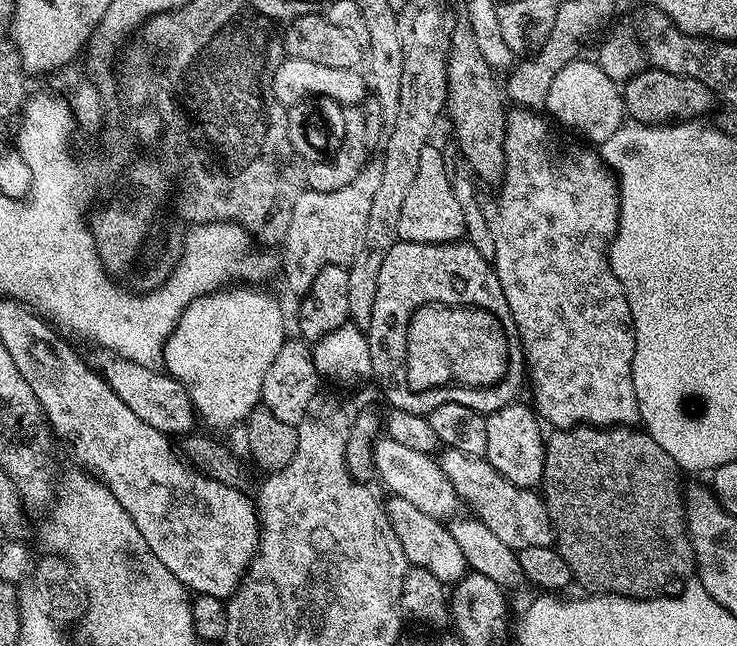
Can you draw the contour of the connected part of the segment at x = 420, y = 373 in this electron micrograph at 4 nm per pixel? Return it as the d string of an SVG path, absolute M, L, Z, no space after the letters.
M427 304L422 306L417 312L412 313L408 329L406 330L406 350L404 351L404 373L409 389L413 393L427 392L431 393L432 388L440 388L443 384L447 386L459 386L461 388L491 388L499 385L503 380L505 373L508 372L509 362L509 342L508 335L503 330L501 323L494 314L490 314L481 308L470 308L467 306L453 306L450 304Z

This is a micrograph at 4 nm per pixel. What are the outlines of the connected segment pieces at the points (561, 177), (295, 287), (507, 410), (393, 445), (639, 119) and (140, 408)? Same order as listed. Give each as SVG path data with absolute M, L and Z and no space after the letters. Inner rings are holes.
M517 107L515 110L507 113L508 125L506 126L506 142L504 149L506 150L506 162L504 163L504 178L499 185L500 197L496 200L496 209L490 212L488 216L488 225L494 234L494 250L496 255L494 257L494 267L498 274L498 282L502 282L502 294L506 294L506 302L510 306L510 314L516 323L516 333L520 336L520 344L524 347L524 358L526 361L526 376L530 381L530 388L532 384L532 396L536 399L534 403L535 409L538 411L538 416L545 425L553 424L553 429L559 430L562 428L575 428L577 424L590 424L597 428L614 428L617 426L636 426L641 423L640 407L638 406L638 398L634 394L634 382L632 381L632 363L634 362L634 350L636 349L636 335L632 329L632 315L630 314L630 306L628 299L624 293L623 286L618 282L618 278L612 272L611 266L608 265L608 245L612 243L612 239L616 237L618 230L618 222L620 221L620 186L617 177L614 175L613 169L609 168L604 163L599 151L588 148L583 148L580 144L571 144L568 140L563 140L560 136L555 136L552 133L552 128L546 121L540 117L541 113L536 110L529 110L527 108Z
M365 163L354 182L342 186L342 190L329 192L305 191L294 202L294 214L290 214L290 226L282 241L284 248L284 280L296 298L302 298L310 290L318 270L326 266L345 266L353 263L358 255L360 239L366 226L366 214L374 194L382 183L382 163Z
M513 402L502 406L496 412L487 413L486 416L486 450L484 459L494 466L507 480L514 482L519 488L530 488L533 490L540 488L542 482L542 470L544 469L544 445L546 443L545 433L540 433L542 429L541 421L537 413L531 407L529 409L521 402Z
M380 438L372 445L373 466L378 480L389 488L392 496L406 498L406 502L418 506L422 514L430 514L434 519L444 522L455 517L462 501L455 492L450 478L440 469L439 463L429 453L410 450L402 446L402 442L394 442L387 438Z
M651 66L627 80L622 85L622 91L627 115L637 124L679 124L682 120L707 117L704 115L713 111L714 94L709 88L702 86L698 78L670 74Z
M119 358L109 361L109 364L102 368L104 379L108 381L114 394L118 394L118 398L122 398L122 402L126 402L126 406L130 406L130 410L134 410L138 418L142 418L142 422L150 422L154 430L172 438L179 438L195 429L192 427L198 424L198 413L184 385L152 366L135 364L133 360Z

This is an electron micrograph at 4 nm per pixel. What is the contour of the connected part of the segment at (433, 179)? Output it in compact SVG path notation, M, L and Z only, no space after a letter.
M435 146L422 150L418 157L418 175L406 194L402 214L398 218L400 240L422 242L423 244L450 244L465 235L462 206L454 196L452 177L448 172L448 160Z

